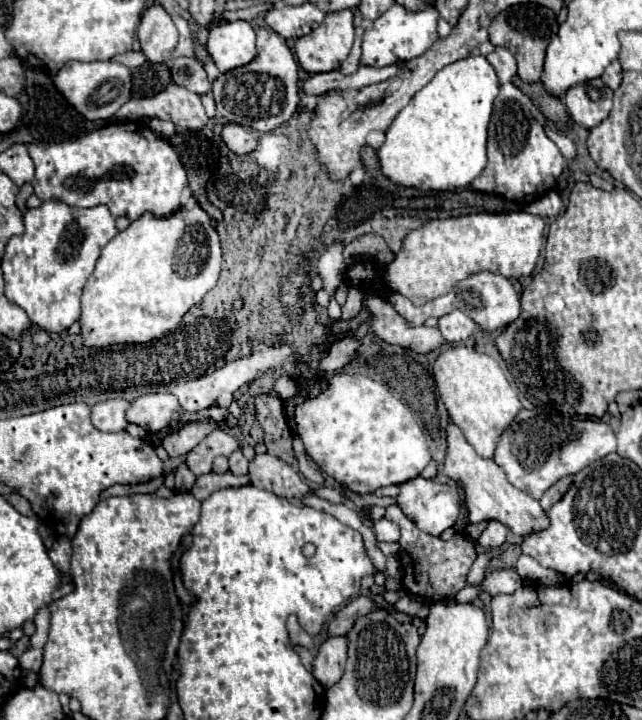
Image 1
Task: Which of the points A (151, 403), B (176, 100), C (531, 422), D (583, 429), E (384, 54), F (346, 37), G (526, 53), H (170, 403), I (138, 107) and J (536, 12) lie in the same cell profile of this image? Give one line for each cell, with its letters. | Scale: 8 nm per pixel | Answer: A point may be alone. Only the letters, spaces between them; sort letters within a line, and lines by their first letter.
A H
B I
C D
E
F
G J

